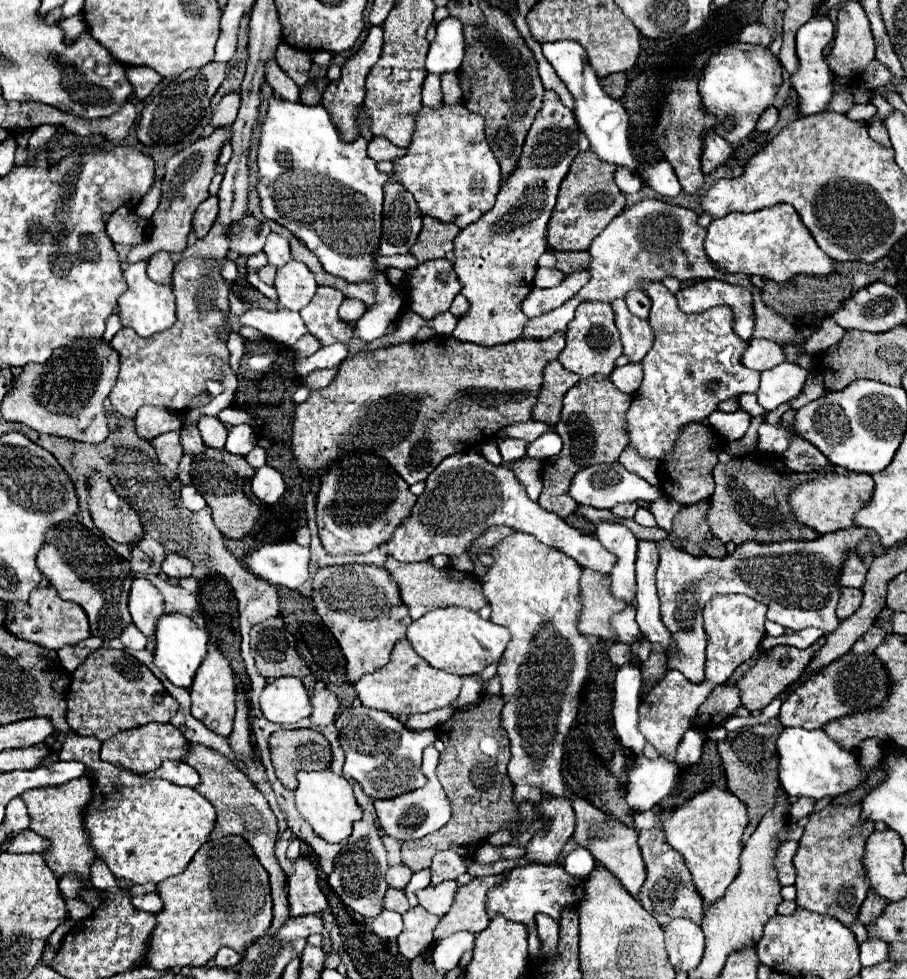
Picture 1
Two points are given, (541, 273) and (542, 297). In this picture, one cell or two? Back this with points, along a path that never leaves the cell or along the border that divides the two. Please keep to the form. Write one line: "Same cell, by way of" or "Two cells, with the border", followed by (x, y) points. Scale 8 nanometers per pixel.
Two cells, with the border (534, 287), (553, 288), (554, 286), (558, 286), (558, 284), (561, 284), (566, 279), (566, 275)

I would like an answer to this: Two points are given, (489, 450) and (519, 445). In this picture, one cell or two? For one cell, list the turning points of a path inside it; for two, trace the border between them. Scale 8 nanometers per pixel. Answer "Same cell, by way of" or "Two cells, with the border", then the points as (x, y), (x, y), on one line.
Two cells, with the border (497, 443), (498, 450), (500, 451), (500, 454), (503, 458), (503, 463)

